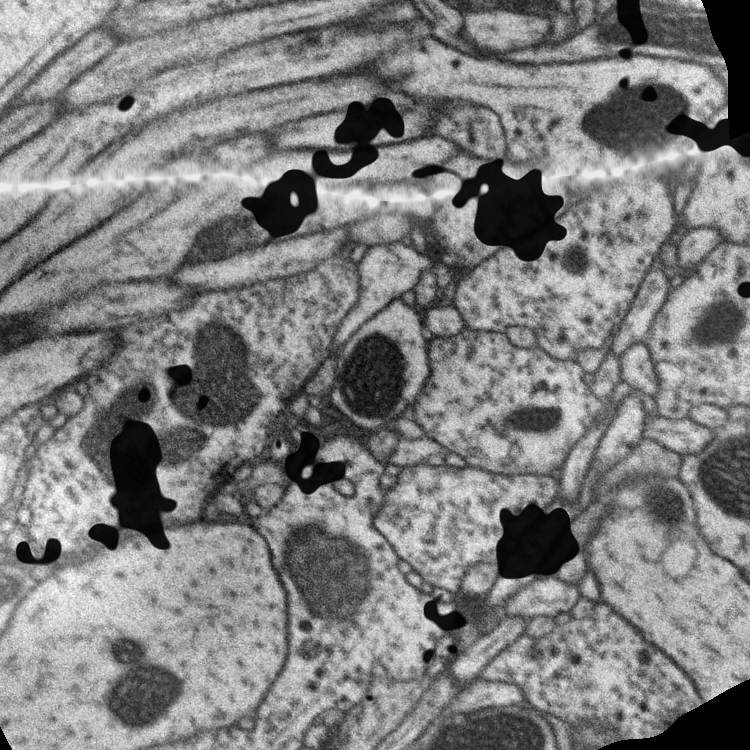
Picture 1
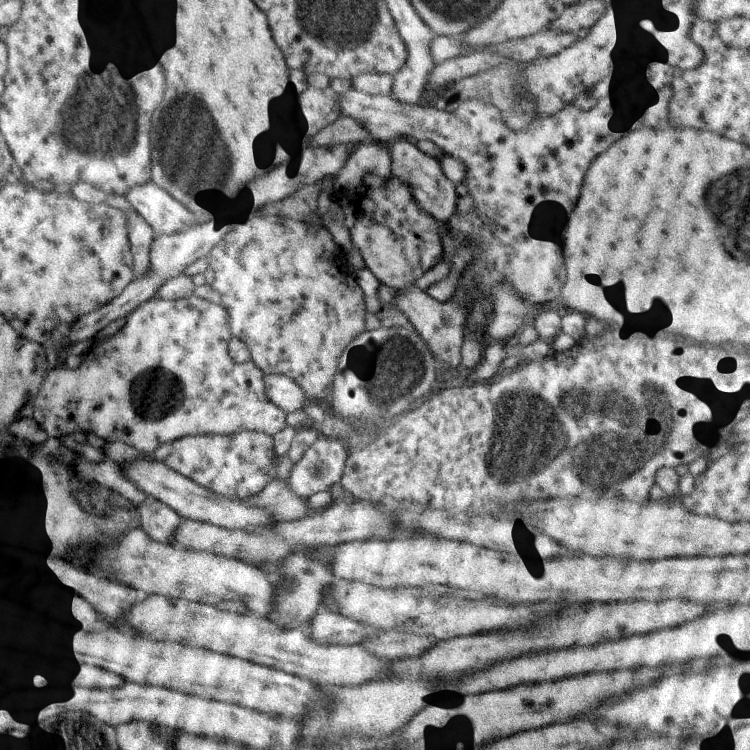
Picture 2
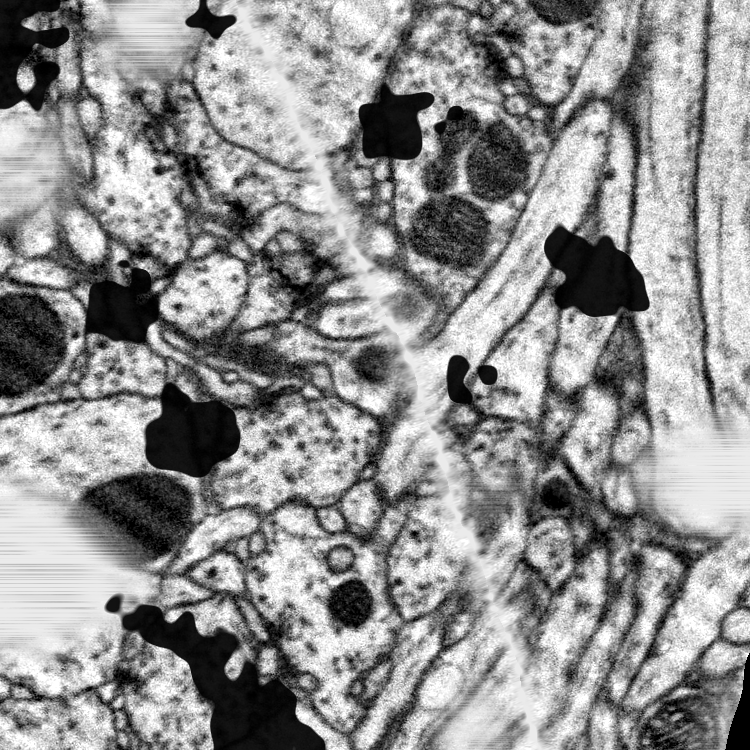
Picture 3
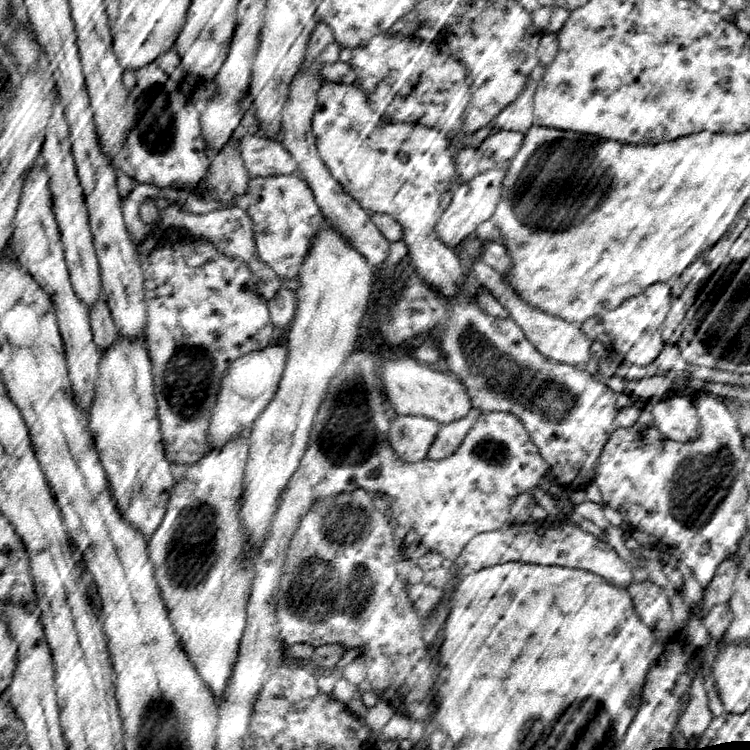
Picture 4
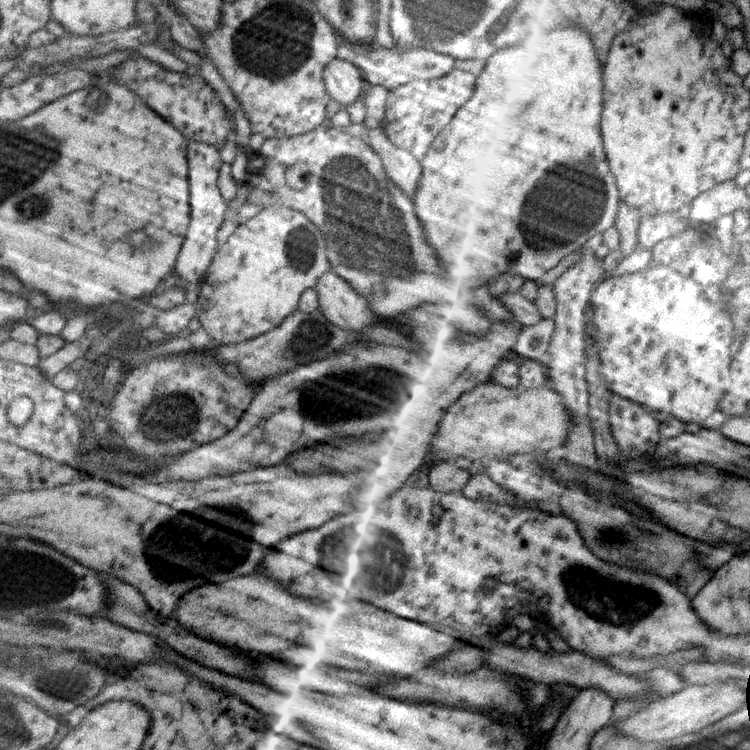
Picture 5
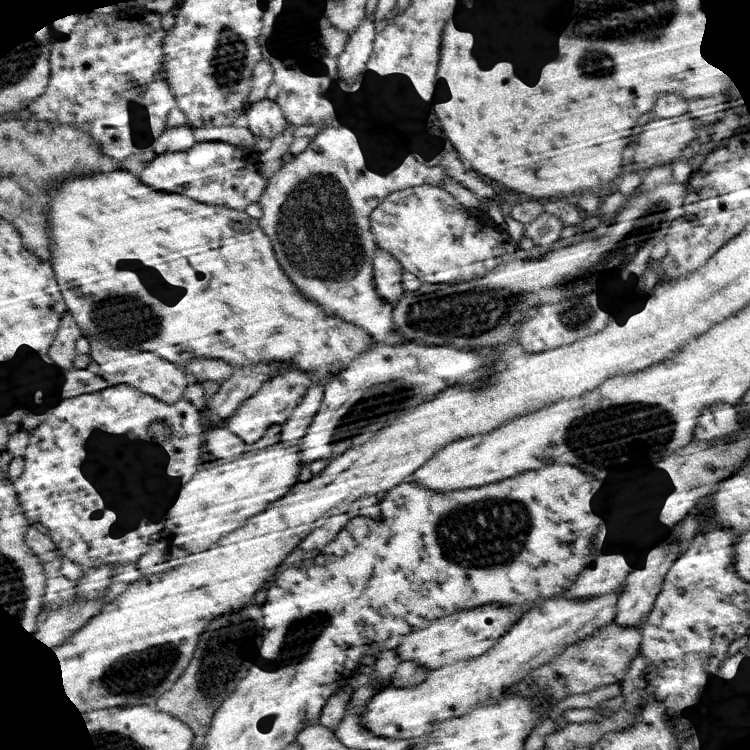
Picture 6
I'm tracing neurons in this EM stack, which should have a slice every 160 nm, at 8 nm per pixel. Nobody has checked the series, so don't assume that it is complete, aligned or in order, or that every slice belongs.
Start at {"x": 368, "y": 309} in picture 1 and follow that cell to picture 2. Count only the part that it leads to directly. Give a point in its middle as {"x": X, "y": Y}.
{"x": 321, "y": 468}

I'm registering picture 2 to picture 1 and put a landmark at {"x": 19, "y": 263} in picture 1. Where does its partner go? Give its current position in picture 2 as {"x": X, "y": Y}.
{"x": 652, "y": 639}

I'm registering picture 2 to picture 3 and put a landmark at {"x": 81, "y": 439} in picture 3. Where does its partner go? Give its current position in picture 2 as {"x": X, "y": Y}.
{"x": 259, "y": 95}

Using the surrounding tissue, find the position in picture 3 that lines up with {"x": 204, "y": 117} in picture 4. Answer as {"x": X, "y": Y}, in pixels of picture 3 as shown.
{"x": 473, "y": 681}

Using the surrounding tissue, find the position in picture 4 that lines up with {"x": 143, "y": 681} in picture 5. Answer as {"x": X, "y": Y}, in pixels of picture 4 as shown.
{"x": 59, "y": 606}

